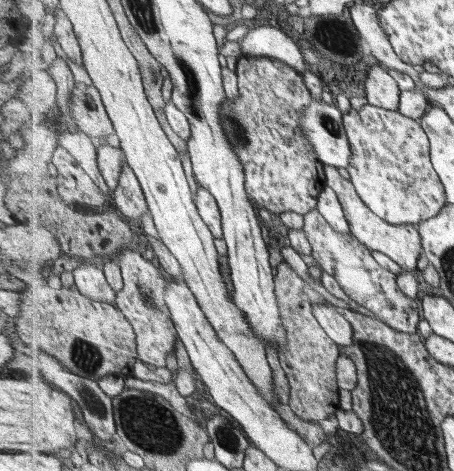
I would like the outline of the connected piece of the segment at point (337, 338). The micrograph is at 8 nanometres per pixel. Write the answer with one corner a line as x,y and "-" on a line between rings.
315,305
313,314
320,321
321,327
338,345
351,346
353,341
353,326
335,307
331,305

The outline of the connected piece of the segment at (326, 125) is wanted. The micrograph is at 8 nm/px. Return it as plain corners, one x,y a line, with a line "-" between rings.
315,101
306,107
302,131
325,165
345,168
351,164
353,148
344,125
344,112
333,104

